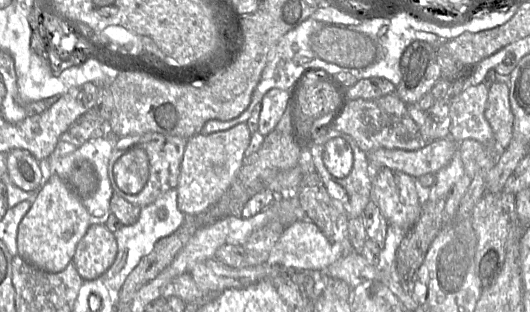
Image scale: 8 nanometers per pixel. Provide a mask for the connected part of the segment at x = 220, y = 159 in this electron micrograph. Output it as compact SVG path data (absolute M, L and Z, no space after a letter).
M240 123L231 129L211 134L197 134L187 140L180 166L177 183L177 205L186 216L195 216L216 203L229 189L235 176L244 163L245 151L251 141L251 132L247 123Z

